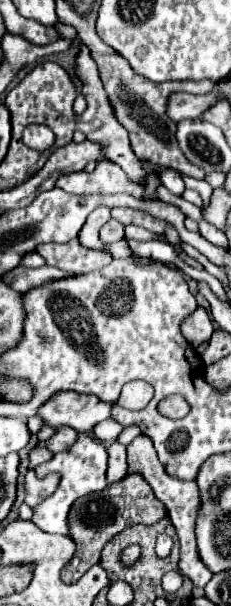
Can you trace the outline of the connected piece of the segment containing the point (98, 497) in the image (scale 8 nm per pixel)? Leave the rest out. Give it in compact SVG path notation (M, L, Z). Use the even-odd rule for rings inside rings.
M138 473L126 475L122 481L112 483L102 491L96 491L78 499L68 513L68 527L70 527L68 535L76 543L76 551L70 563L62 571L62 581L64 583L78 581L92 565L100 561L100 551L104 543L110 541L122 529L126 529L128 525L134 525L134 523L150 525L160 521L162 517L166 517L166 507L154 497L154 491Z

